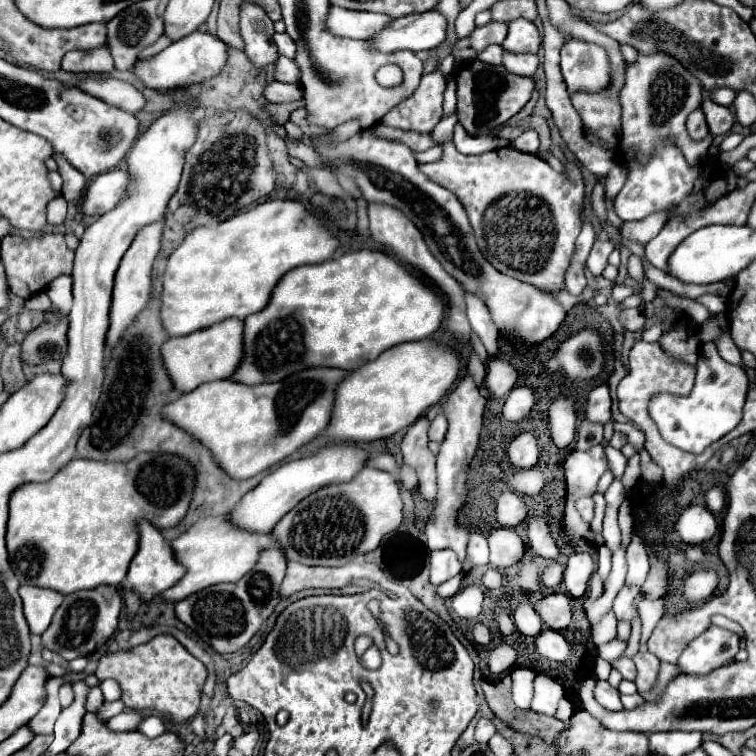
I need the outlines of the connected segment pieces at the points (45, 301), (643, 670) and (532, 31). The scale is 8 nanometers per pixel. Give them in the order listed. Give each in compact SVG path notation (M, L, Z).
M45 291L34 294L28 299L28 309L45 312L51 306L51 300Z
M637 652L633 656L633 662L637 666L637 678L635 678L635 684L639 688L639 692L649 692L655 682L657 682L657 676L659 676L659 658L655 658L653 654L645 652Z
M517 18L511 24L507 24L507 38L501 44L503 50L513 52L513 54L523 54L523 52L537 52L541 48L541 32L535 22Z

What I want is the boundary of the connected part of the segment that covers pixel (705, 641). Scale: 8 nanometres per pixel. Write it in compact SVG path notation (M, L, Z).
M709 626L699 638L695 638L681 654L679 666L683 674L707 674L723 664L735 660L739 652L739 636L719 628Z

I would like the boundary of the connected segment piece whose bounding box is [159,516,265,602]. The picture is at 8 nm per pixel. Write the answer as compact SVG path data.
M227 516L203 518L203 520L195 522L195 526L191 526L183 534L179 534L169 544L175 554L175 560L187 572L175 586L171 586L163 594L159 594L159 598L163 602L179 602L179 600L183 600L207 586L219 584L219 582L237 582L243 574L247 574L251 570L251 566L255 566L255 558L259 558L259 550L265 548L263 540L257 534L249 534L249 532L233 528L229 524Z

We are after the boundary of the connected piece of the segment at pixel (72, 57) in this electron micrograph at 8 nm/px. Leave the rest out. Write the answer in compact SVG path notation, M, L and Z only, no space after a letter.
M103 46L103 50L91 50L91 52L75 50L71 54L65 54L61 70L75 74L97 74L97 72L107 74L113 70L113 62L107 46Z

